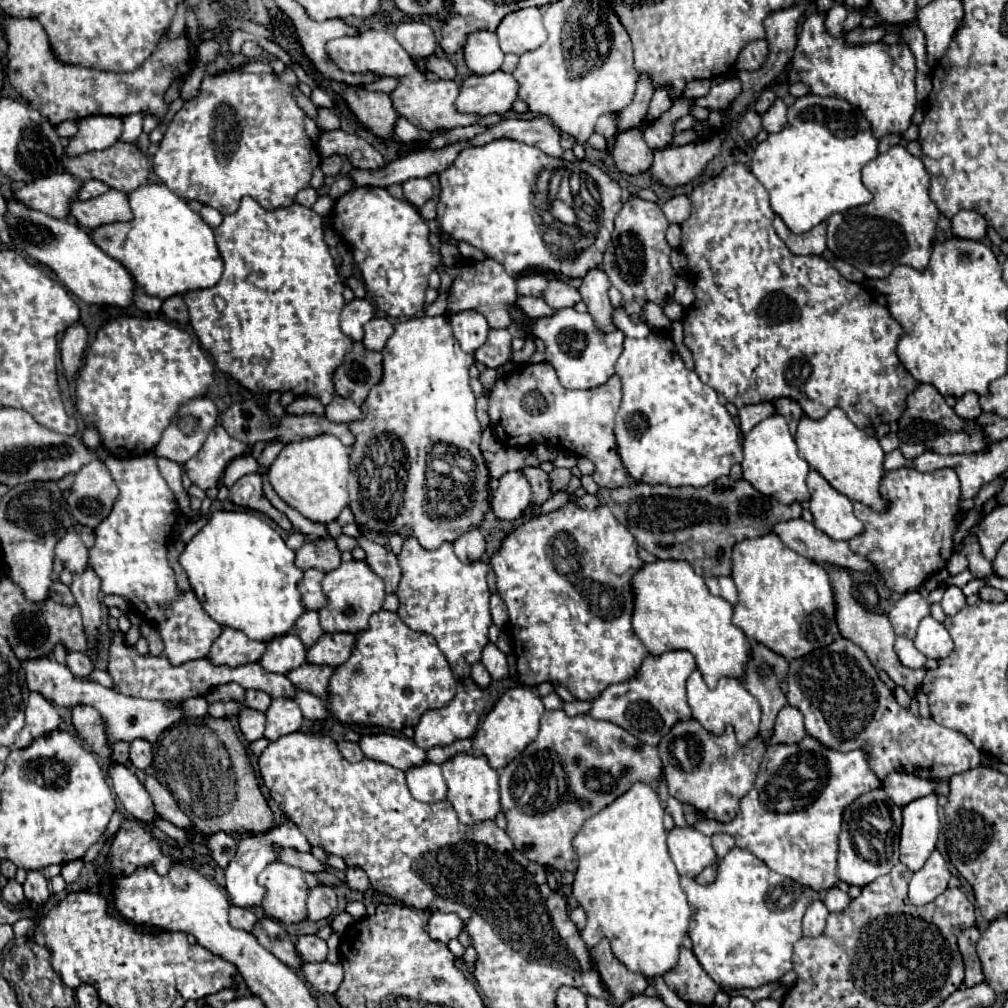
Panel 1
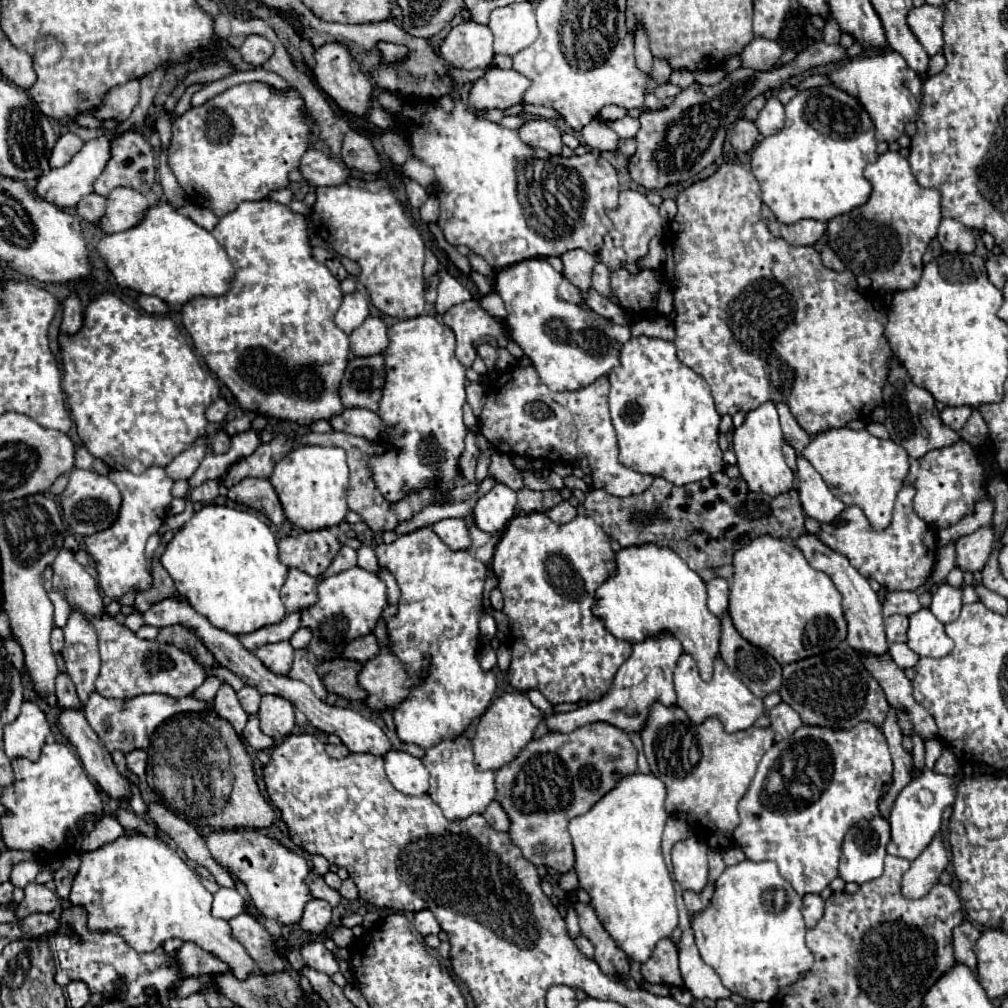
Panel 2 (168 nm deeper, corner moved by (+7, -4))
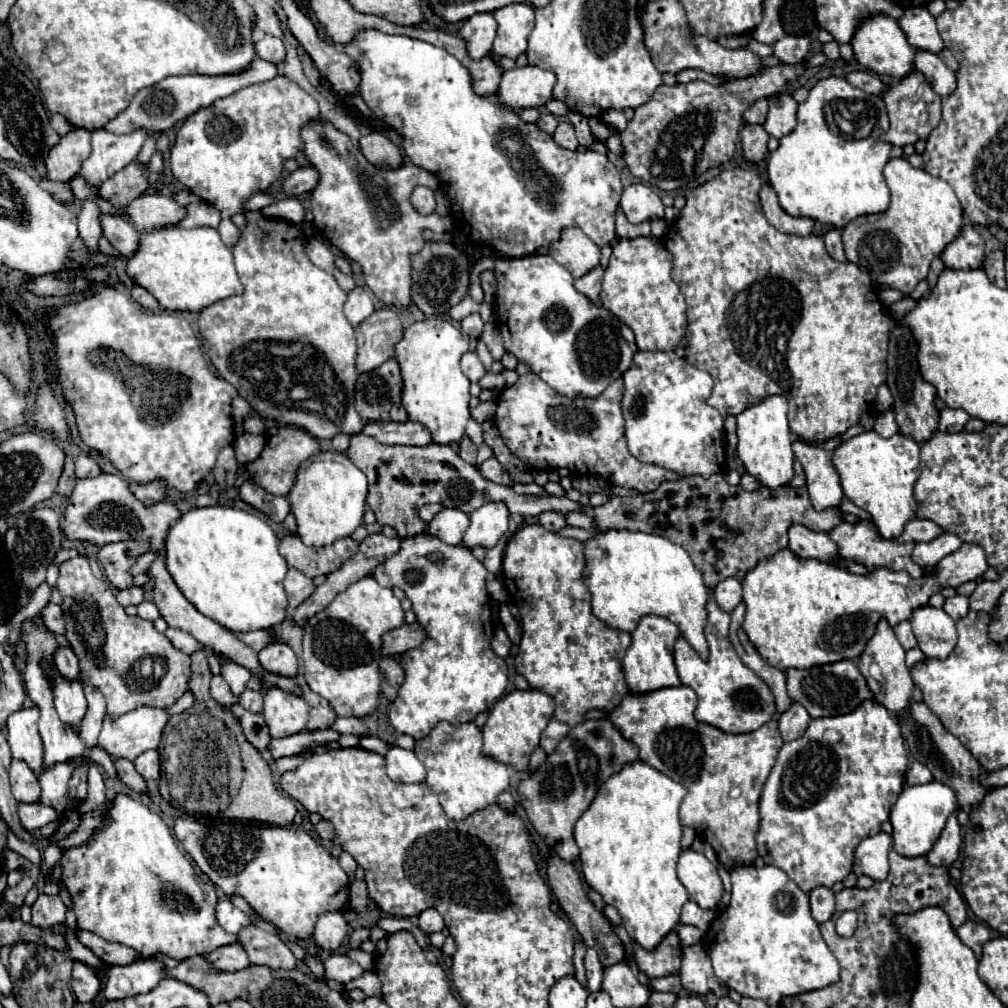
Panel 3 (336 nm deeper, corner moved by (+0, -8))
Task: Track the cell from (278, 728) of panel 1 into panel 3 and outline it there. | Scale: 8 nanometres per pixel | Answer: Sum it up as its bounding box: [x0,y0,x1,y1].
[263,687,309,737]

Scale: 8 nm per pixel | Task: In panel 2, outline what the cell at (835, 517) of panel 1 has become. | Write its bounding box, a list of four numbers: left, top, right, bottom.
[798,455,846,525]

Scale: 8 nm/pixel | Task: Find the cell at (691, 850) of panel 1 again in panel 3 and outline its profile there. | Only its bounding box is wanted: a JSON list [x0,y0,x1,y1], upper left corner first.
[677,849,723,909]

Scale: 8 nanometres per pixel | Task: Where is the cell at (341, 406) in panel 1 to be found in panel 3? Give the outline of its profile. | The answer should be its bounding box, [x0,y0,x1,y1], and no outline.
[365,423,433,447]

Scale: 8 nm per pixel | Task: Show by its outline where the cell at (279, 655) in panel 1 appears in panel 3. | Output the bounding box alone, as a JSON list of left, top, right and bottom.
[259,643,297,677]

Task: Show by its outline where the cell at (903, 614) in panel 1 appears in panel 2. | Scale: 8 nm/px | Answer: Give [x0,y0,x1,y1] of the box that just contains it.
[884,615,908,643]

